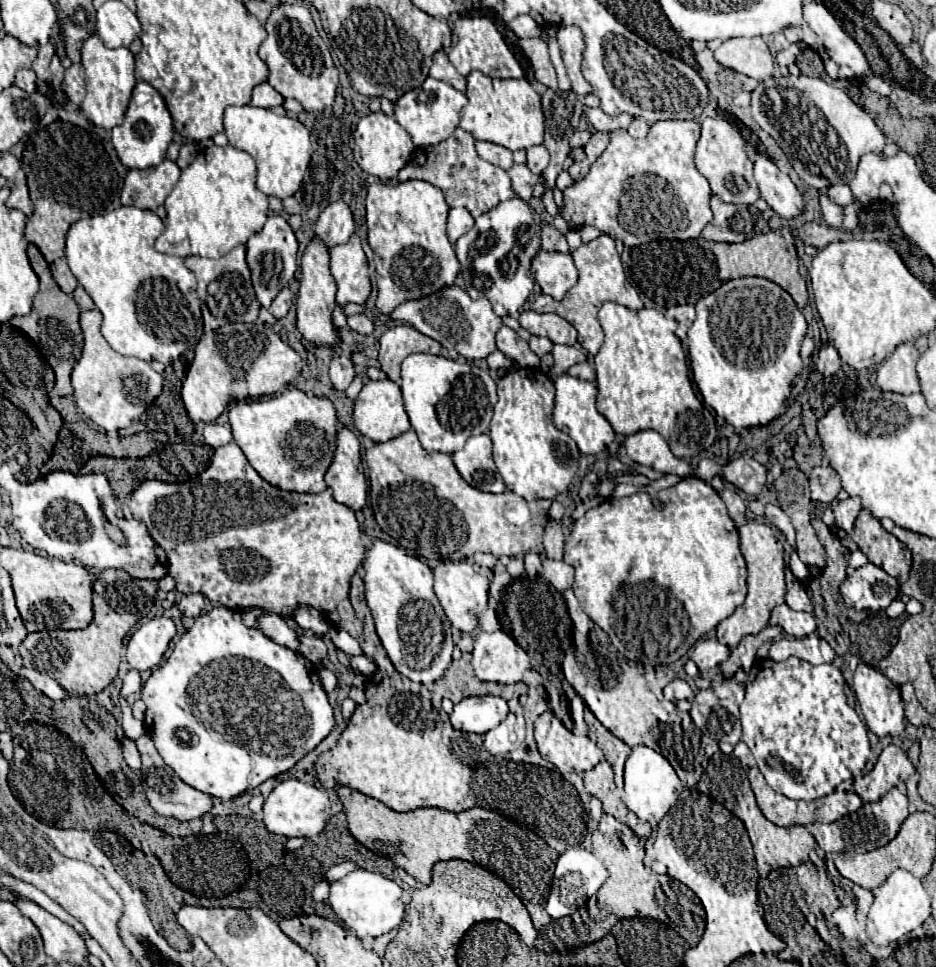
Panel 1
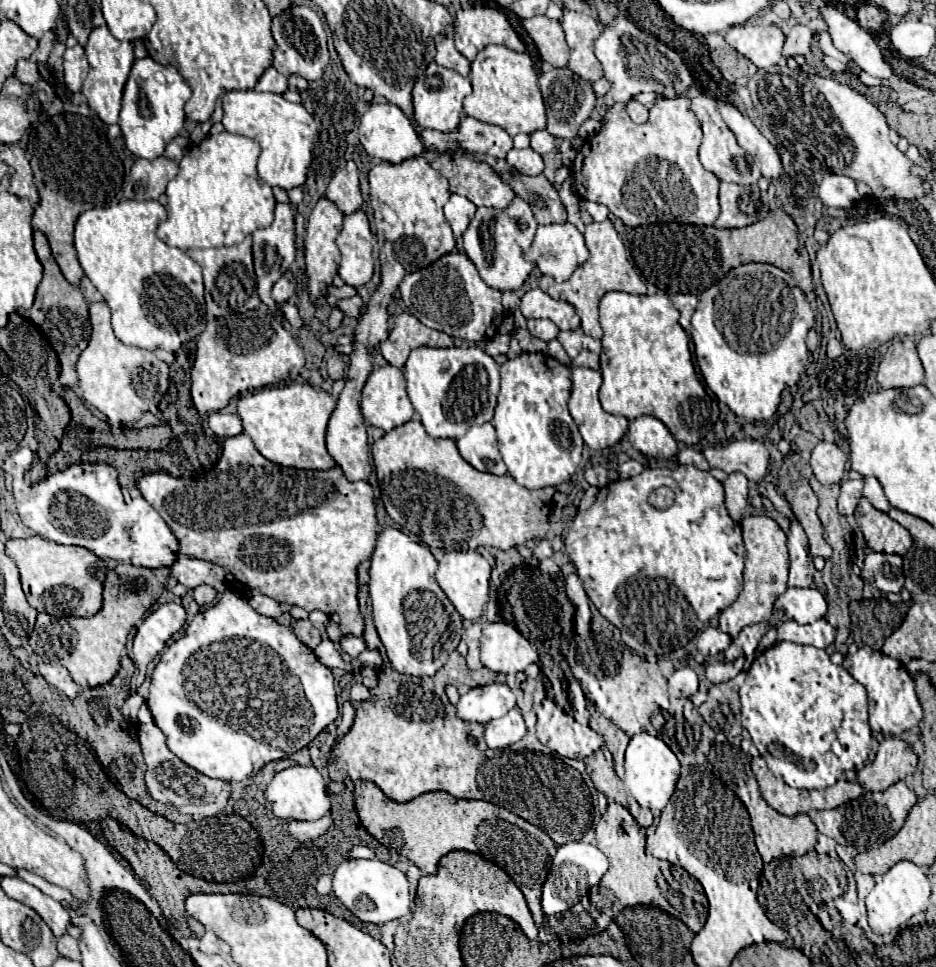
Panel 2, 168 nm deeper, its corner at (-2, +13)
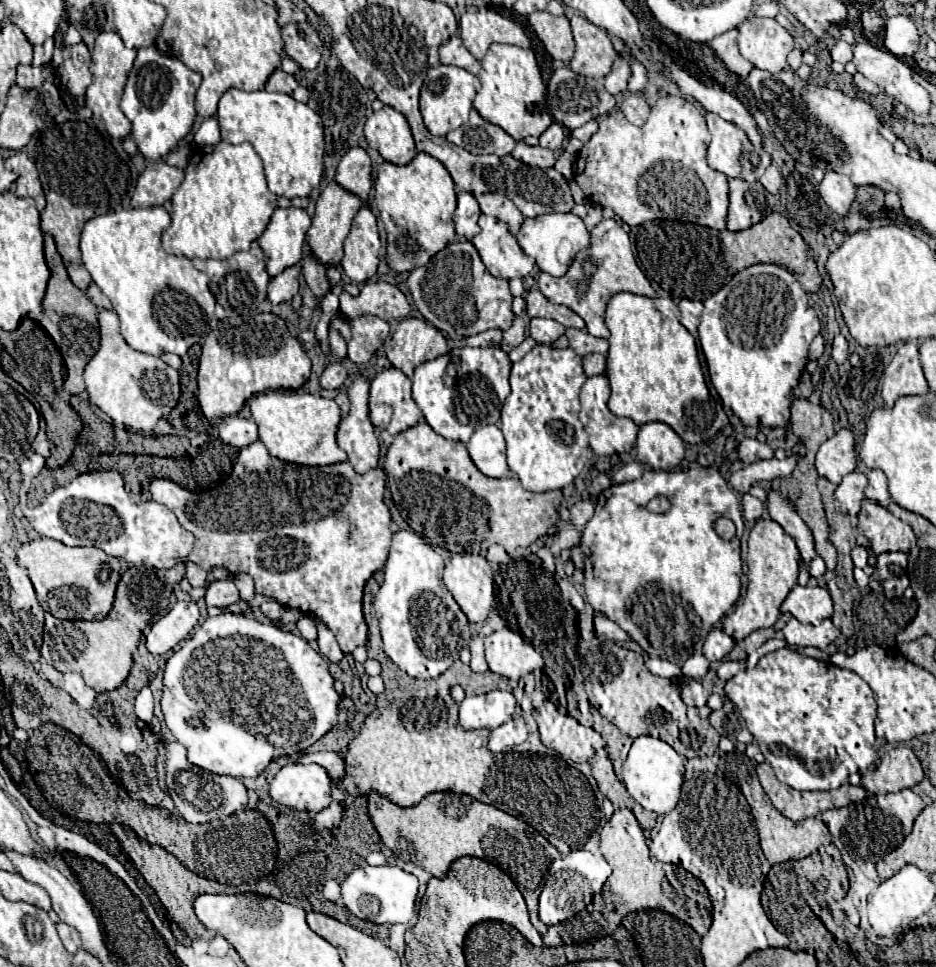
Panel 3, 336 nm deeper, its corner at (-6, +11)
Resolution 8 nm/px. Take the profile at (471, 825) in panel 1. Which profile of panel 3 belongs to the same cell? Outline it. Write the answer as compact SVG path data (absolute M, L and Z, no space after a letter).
M372 791L368 795L368 813L382 843L392 849L398 859L412 861L438 879L444 879L450 863L464 855L480 859L486 857L492 865L500 867L504 873L510 873L512 881L518 885L520 893L526 899L532 925L540 935L546 935L546 925L538 919L538 897L548 877L548 869L560 853L528 823L492 805L474 801L472 797L458 793L430 793L418 805L404 809Z

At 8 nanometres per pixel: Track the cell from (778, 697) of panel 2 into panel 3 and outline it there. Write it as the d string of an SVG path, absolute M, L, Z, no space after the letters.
M782 647L764 655L754 669L746 669L726 681L726 697L736 705L754 735L766 761L772 765L776 777L798 791L830 791L848 781L850 765L844 757L866 755L862 767L870 767L878 759L875 719L876 701L868 683L854 671L840 669L828 661L806 657L794 649Z

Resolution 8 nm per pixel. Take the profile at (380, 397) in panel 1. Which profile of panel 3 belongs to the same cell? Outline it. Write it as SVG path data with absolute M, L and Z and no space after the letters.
M400 369L380 371L370 385L370 421L374 427L398 435L422 421L422 411L410 393L412 381Z

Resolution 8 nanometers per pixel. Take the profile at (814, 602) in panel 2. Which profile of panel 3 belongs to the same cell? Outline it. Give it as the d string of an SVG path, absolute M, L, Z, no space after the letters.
M796 585L784 599L782 611L792 613L800 623L816 625L832 617L832 599L830 593L822 587Z

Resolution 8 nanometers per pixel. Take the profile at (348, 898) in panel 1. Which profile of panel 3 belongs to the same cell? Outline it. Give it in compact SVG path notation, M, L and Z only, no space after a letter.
M394 865L358 867L342 883L342 899L346 909L356 917L372 923L388 923L388 925L408 923L416 915L414 911L416 893L418 893L418 879L412 873L406 873Z

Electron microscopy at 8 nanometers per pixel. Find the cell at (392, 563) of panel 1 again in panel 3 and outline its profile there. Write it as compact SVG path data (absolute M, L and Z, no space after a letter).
M396 531L384 581L374 597L376 617L384 641L384 653L414 679L436 679L454 659L458 659L458 641L468 627L468 619L442 583L444 559L414 531Z

